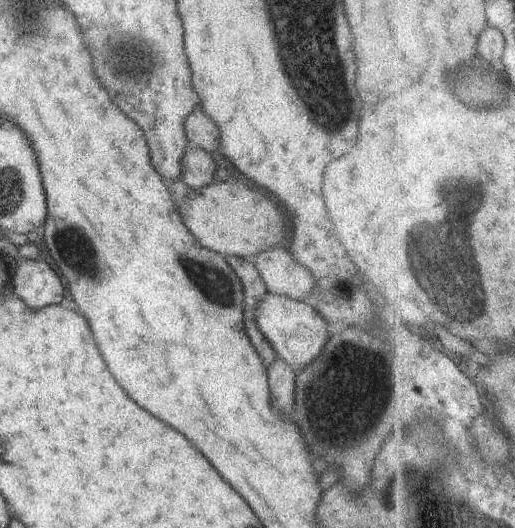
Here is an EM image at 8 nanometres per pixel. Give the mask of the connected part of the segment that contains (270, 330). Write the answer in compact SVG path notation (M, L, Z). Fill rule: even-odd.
M269 292L258 303L256 324L265 339L272 345L277 356L285 360L287 365L295 370L305 368L314 362L331 336L327 330L328 322L312 305L273 295Z

